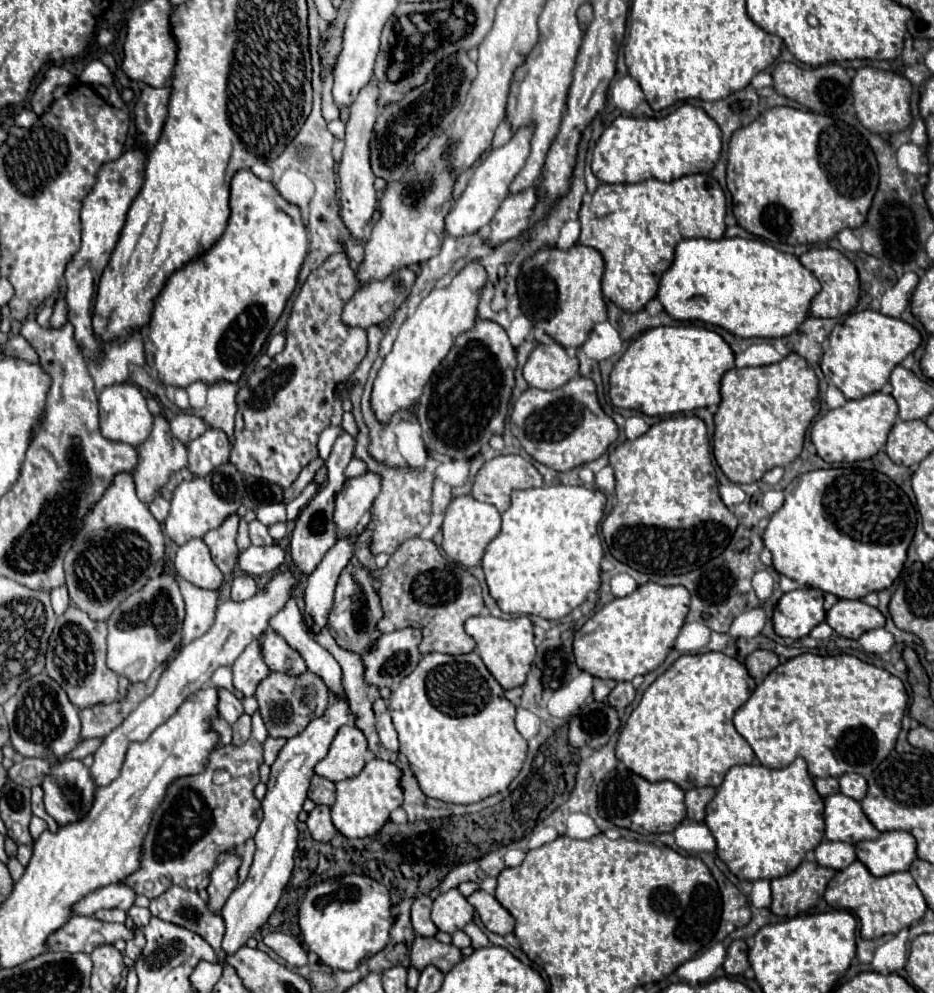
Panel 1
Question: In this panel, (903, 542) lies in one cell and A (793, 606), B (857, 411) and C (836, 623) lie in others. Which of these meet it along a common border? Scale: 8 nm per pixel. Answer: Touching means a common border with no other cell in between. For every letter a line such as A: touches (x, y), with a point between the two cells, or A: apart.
A: touches (813, 587)
B: touches (847, 462)
C: touches (850, 598)

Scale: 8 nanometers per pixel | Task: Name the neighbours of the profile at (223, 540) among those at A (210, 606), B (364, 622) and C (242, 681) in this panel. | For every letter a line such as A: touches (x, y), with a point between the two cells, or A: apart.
A: apart
B: apart
C: apart

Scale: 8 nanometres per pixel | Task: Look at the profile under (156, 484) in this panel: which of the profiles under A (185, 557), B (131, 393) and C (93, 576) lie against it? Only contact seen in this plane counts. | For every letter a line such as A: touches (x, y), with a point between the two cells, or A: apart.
A: apart
B: touches (149, 435)
C: touches (136, 492)

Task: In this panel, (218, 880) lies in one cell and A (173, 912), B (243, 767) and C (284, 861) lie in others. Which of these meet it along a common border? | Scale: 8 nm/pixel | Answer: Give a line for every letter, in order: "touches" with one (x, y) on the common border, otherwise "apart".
A: touches (208, 907)
B: touches (216, 864)
C: touches (228, 897)

